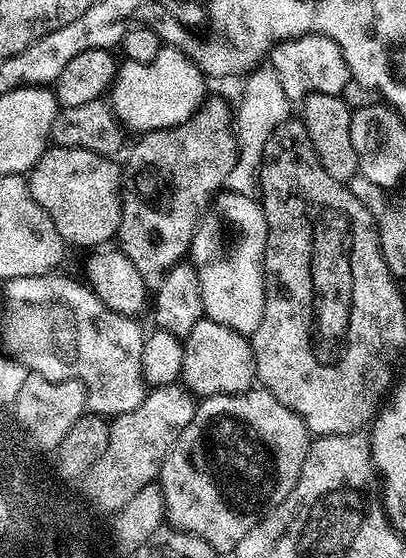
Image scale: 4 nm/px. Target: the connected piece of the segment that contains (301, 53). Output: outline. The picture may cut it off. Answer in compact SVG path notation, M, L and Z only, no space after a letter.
M303 34L299 38L286 38L271 48L269 64L281 76L285 96L293 100L308 98L311 94L342 95L347 82L352 81L350 68L345 64L341 48L329 36Z

